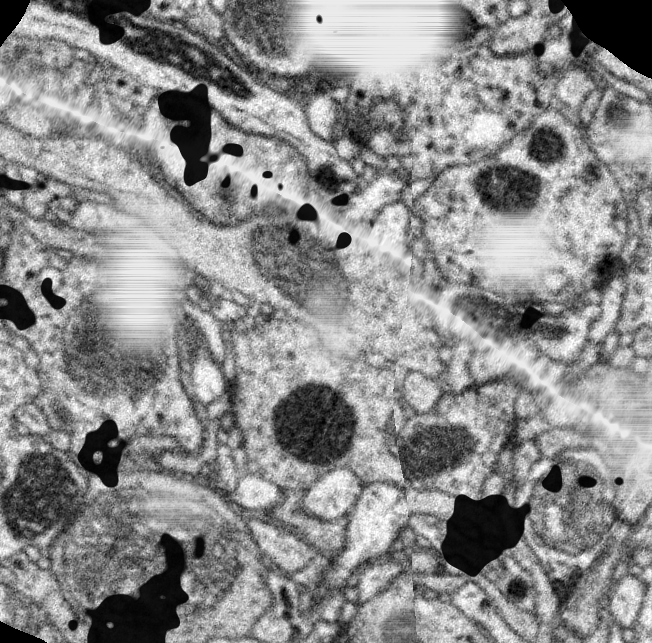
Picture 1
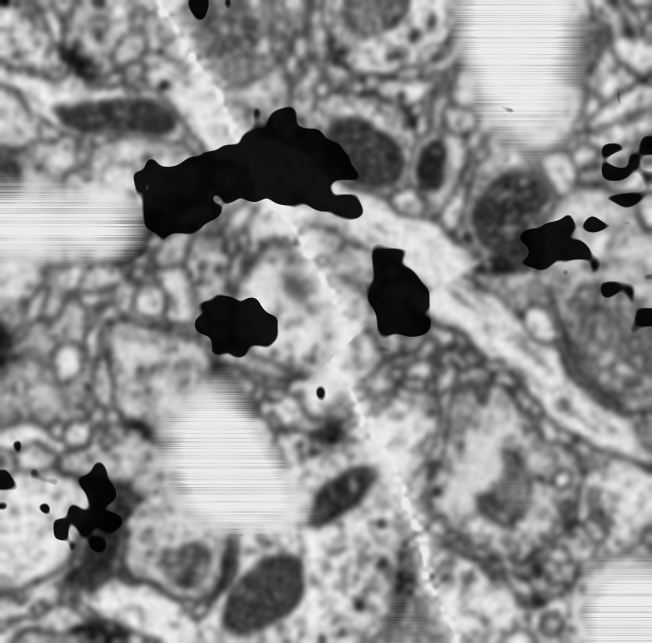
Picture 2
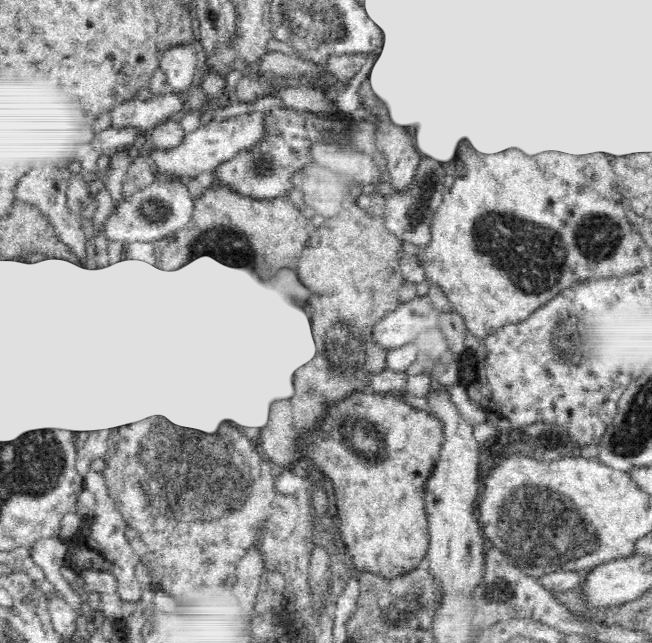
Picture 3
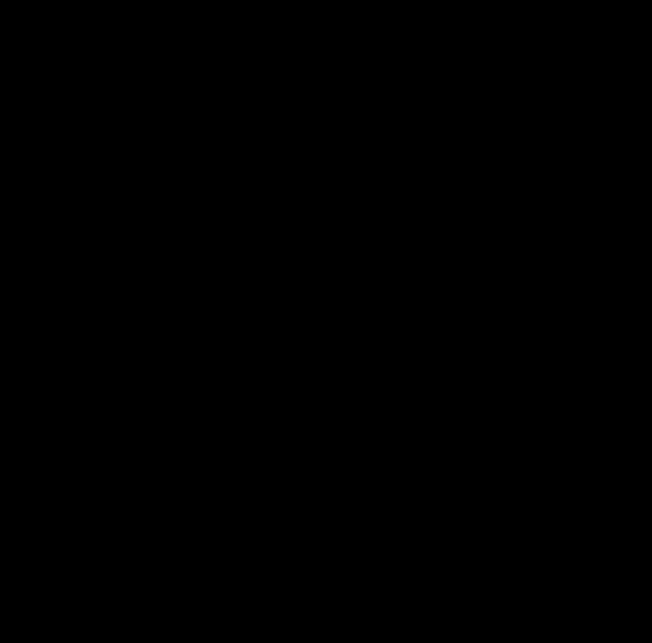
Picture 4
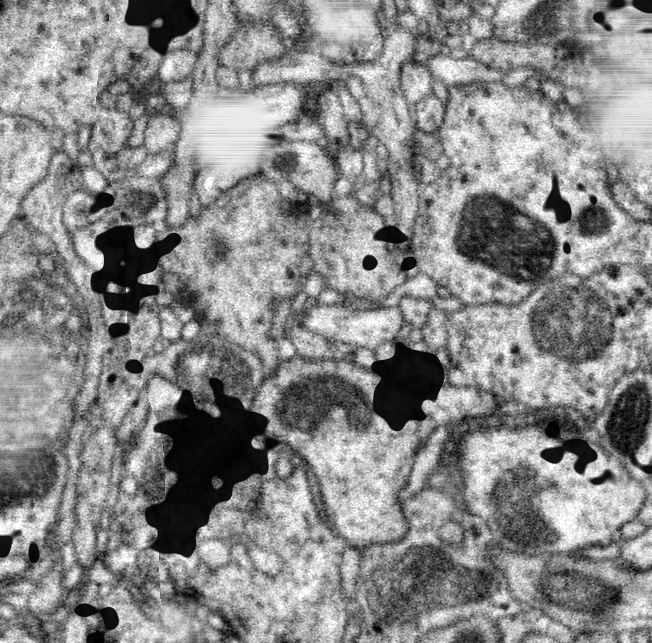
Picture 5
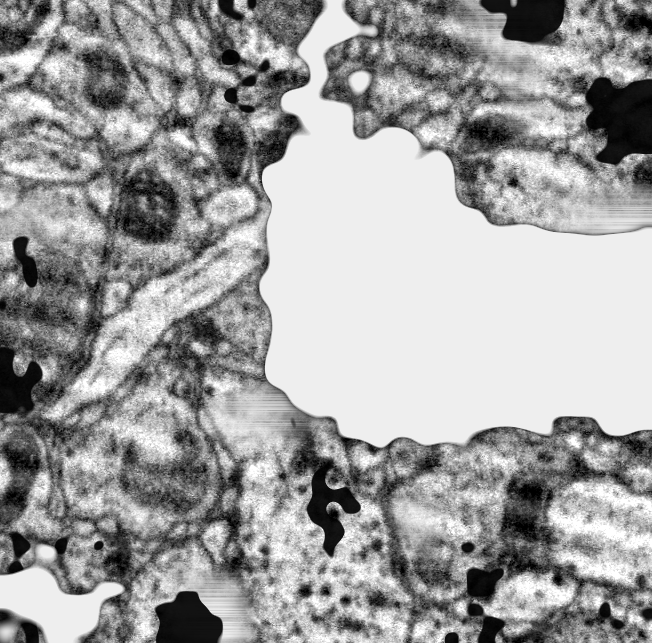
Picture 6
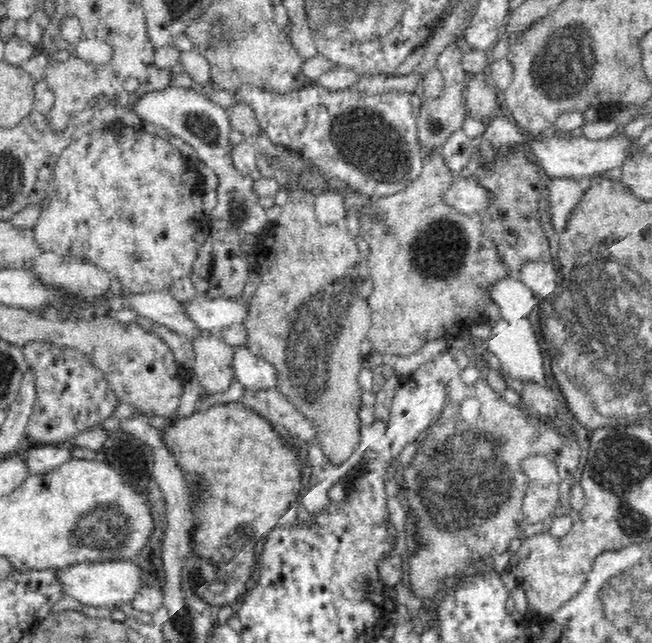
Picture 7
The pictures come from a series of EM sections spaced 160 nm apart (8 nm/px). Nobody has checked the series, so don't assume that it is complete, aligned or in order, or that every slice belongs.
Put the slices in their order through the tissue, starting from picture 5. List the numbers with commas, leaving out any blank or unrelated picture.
5, 3, 1, 7, 6, 2

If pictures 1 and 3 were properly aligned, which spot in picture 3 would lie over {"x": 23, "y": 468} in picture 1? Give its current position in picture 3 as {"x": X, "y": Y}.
{"x": 33, "y": 485}

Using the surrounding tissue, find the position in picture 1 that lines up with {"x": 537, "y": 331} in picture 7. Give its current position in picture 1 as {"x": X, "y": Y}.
{"x": 197, "y": 492}

